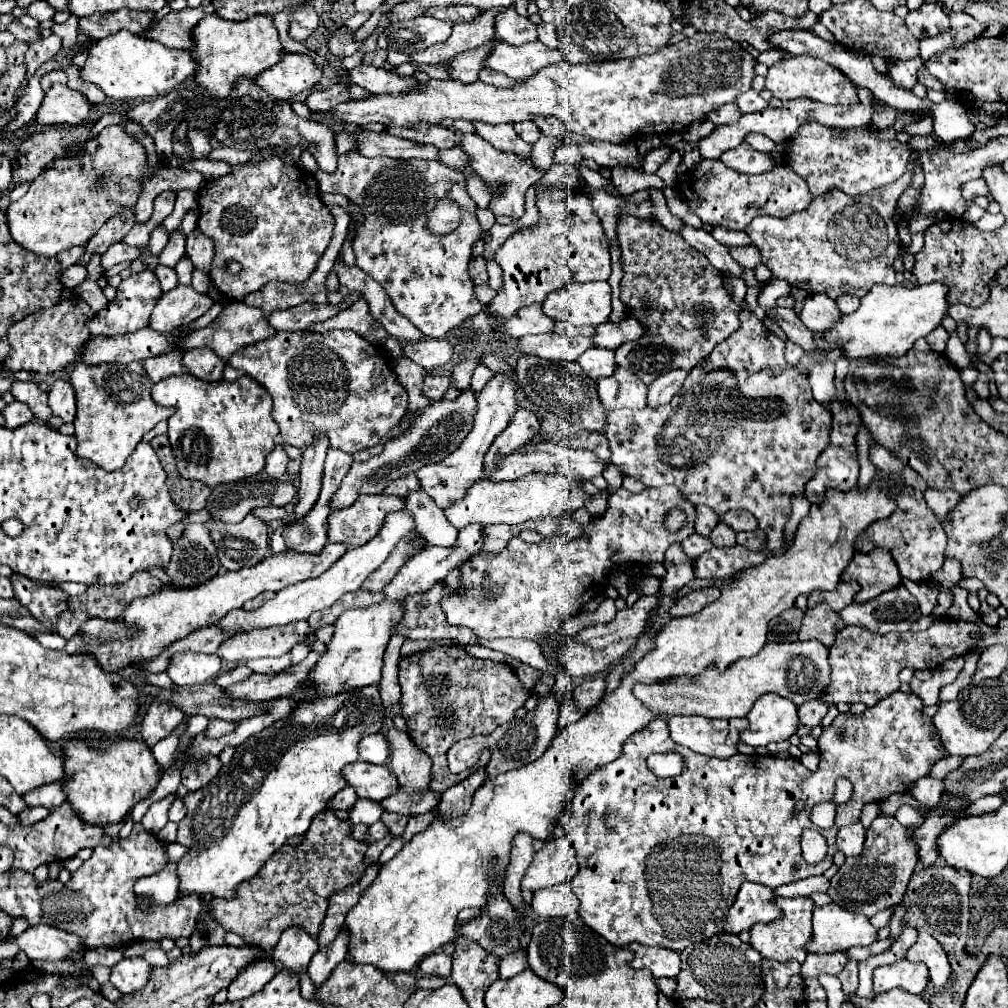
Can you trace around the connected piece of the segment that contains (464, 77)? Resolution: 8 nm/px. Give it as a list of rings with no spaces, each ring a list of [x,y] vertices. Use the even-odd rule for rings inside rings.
[[[495,37],[487,45],[461,53],[453,61],[449,61],[445,69],[451,73],[453,79],[459,79],[463,83],[475,83],[479,79],[479,69],[483,69],[483,57],[491,53],[491,45],[495,45],[495,41],[499,41],[499,37]]]

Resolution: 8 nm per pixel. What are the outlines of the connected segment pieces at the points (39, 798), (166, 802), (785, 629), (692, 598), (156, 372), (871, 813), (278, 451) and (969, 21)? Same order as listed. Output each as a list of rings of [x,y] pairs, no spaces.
[[[63,781],[47,783],[47,785],[39,787],[39,789],[33,789],[31,793],[23,795],[23,801],[27,801],[27,807],[47,807],[47,809],[53,809],[53,807],[65,803]]]
[[[169,795],[169,797],[165,797],[165,799],[161,799],[161,801],[157,801],[157,803],[153,803],[151,807],[149,807],[149,811],[143,815],[143,819],[141,819],[141,823],[143,823],[143,827],[149,831],[149,833],[157,833],[157,831],[161,831],[165,825],[167,825],[167,811],[169,811],[169,807],[171,807],[171,803],[175,801],[175,797],[173,795]]]
[[[791,607],[791,609],[787,609],[785,613],[781,613],[779,617],[771,619],[771,621],[769,621],[767,641],[775,641],[775,643],[795,641],[803,617],[805,617],[805,611],[801,611],[799,607]]]
[[[719,589],[693,591],[693,593],[677,599],[669,613],[671,613],[671,617],[685,617],[685,615],[691,615],[691,613],[699,613],[699,609],[703,609],[703,605],[709,605],[711,601],[717,601],[719,595],[721,595]]]
[[[179,349],[171,351],[171,353],[161,353],[161,355],[155,355],[155,357],[149,357],[147,361],[143,361],[143,367],[149,375],[149,379],[153,383],[165,379],[165,377],[171,377],[171,375],[179,375],[185,371],[185,365],[183,365],[183,353]]]
[[[869,803],[865,805],[861,812],[860,821],[867,830],[872,821],[880,814],[880,808],[877,803]]]
[[[277,445],[277,447],[273,449],[273,453],[267,457],[267,467],[265,467],[265,471],[267,471],[273,479],[279,479],[279,477],[285,475],[287,463],[289,463],[289,455],[285,453],[283,445]]]
[[[949,11],[949,19],[951,19],[951,29],[943,33],[943,49],[965,45],[967,41],[979,37],[985,31],[985,27],[979,21],[975,21],[971,15],[965,13]]]

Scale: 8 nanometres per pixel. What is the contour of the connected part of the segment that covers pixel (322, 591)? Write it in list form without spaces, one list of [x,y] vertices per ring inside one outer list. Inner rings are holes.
[[[403,507],[401,511],[389,513],[387,521],[383,523],[383,529],[381,529],[379,537],[375,537],[375,541],[369,541],[367,545],[361,545],[359,549],[347,549],[347,553],[331,569],[327,569],[323,575],[319,575],[315,579],[309,579],[309,581],[301,581],[297,585],[291,585],[291,587],[279,591],[273,599],[269,599],[257,611],[245,611],[245,609],[231,611],[217,625],[223,627],[225,631],[235,631],[235,629],[251,631],[251,629],[263,629],[263,627],[273,627],[273,625],[287,625],[287,623],[293,623],[293,621],[309,619],[309,615],[313,611],[331,607],[343,593],[361,589],[361,583],[367,579],[367,575],[373,573],[375,569],[379,569],[379,565],[389,557],[393,547],[407,533],[411,533],[411,529],[415,529],[415,519],[413,519],[413,515],[411,515],[411,511],[407,507]]]

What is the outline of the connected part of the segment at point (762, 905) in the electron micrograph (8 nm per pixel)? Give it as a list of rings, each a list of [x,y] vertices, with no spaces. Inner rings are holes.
[[[743,883],[733,907],[729,909],[725,931],[737,935],[745,929],[751,929],[759,921],[771,923],[779,917],[783,917],[783,911],[775,905],[775,893],[771,887]]]

